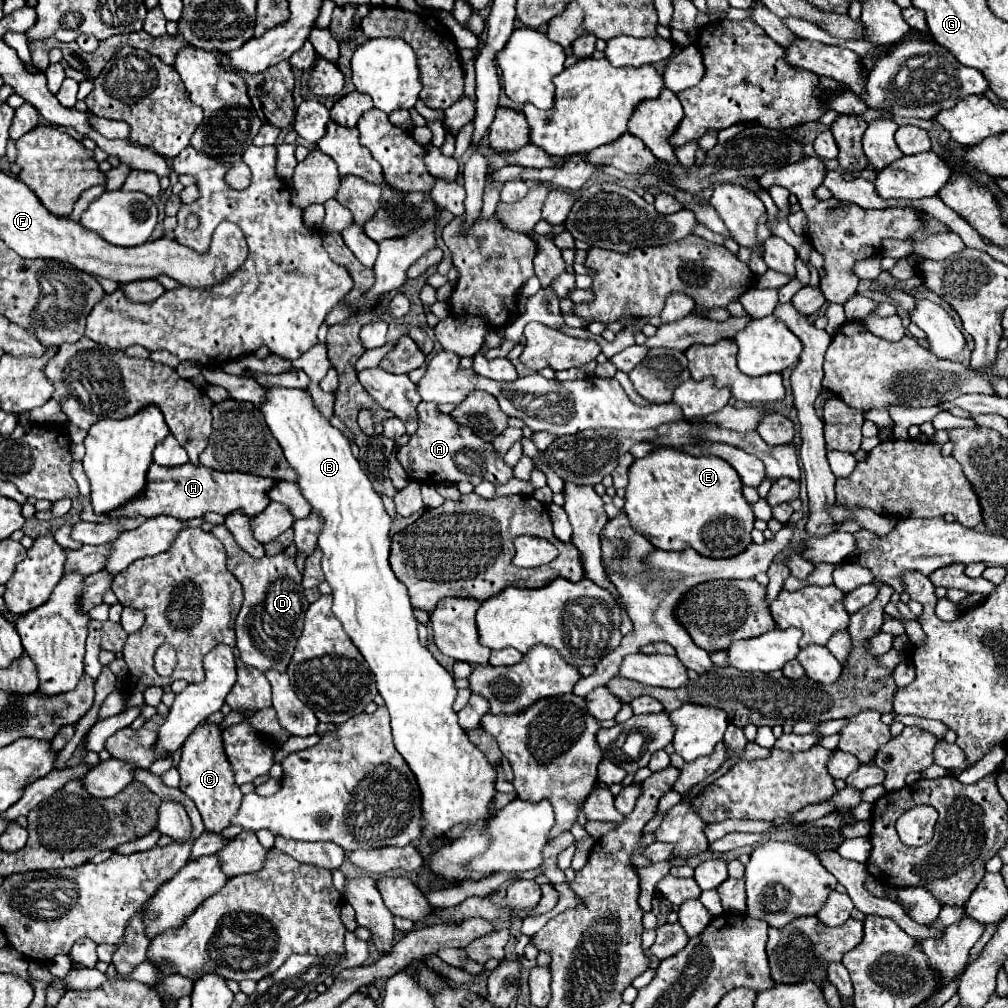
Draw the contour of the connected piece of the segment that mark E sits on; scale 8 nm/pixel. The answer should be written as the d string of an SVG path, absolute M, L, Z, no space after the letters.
M660 447L660 449L654 449L654 453L648 453L646 457L642 459L636 459L630 469L628 469L628 487L626 487L626 505L624 505L624 511L630 519L630 525L634 531L638 531L640 535L644 535L656 549L662 549L662 551L682 551L686 547L692 547L696 549L700 555L706 555L706 557L732 557L732 555L738 555L742 553L750 543L752 543L752 537L750 537L750 531L752 531L752 525L754 525L754 513L752 513L752 507L750 503L744 499L742 495L742 481L738 481L738 473L734 473L734 469L730 465L726 465L726 461L722 461L720 457L694 457L694 455L688 455L684 451L678 451L678 449L672 449L672 447Z

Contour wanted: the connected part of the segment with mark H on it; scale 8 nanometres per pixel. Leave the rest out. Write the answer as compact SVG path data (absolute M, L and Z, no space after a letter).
M156 463L150 465L146 477L146 493L138 497L138 501L130 501L130 505L122 505L122 509L114 509L114 513L106 513L110 517L158 517L172 515L178 519L202 517L208 511L228 515L236 509L242 509L246 515L254 517L266 509L270 503L266 491L274 485L274 479L258 477L250 473L224 473L216 469L208 469L202 465L180 465L180 467L160 467Z

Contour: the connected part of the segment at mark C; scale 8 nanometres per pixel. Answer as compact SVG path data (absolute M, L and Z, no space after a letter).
M200 725L196 731L186 739L182 747L182 759L178 765L180 771L180 789L196 803L204 827L210 833L224 831L230 827L234 813L238 813L242 803L240 787L234 781L234 771L230 769L230 761L222 749L222 731L218 725Z

